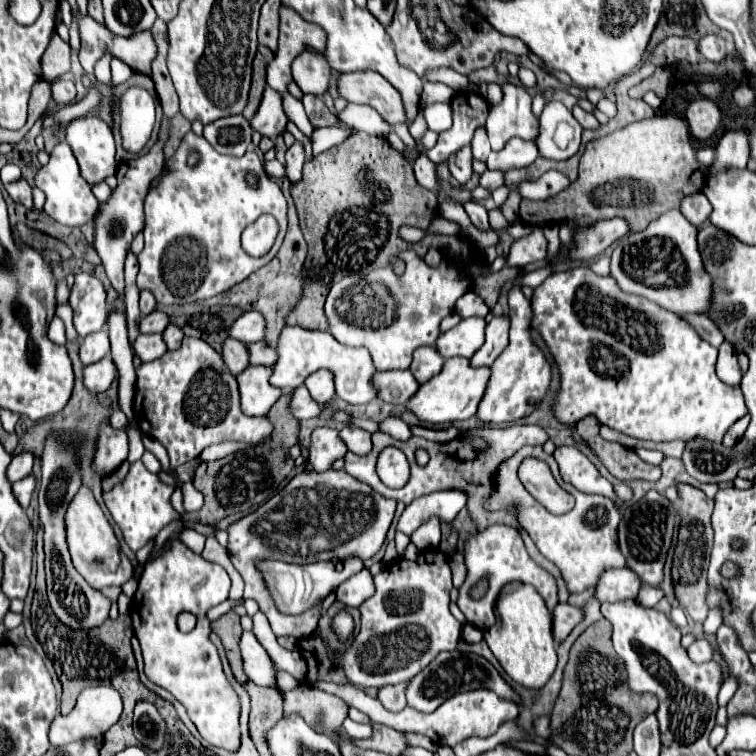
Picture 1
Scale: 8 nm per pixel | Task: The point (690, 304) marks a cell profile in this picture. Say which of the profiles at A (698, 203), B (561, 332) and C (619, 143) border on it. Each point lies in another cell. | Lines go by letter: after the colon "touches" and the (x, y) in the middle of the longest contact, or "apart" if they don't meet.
A: touches (687, 218)
B: touches (643, 296)
C: touches (653, 219)

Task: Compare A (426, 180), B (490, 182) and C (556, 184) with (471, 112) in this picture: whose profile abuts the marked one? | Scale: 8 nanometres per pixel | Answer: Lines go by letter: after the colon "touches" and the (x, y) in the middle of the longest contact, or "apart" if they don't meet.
A: touches (429, 159)
B: apart
C: apart

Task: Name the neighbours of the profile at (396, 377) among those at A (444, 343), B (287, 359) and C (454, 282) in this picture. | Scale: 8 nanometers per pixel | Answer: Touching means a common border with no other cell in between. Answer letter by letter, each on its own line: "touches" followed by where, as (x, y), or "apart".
A: apart
B: touches (371, 384)
C: touches (392, 370)

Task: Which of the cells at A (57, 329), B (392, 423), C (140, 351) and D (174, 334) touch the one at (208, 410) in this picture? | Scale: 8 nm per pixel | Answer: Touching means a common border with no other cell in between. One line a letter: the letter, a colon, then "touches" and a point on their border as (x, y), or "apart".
A: apart
B: apart
C: touches (154, 358)
D: touches (177, 347)

